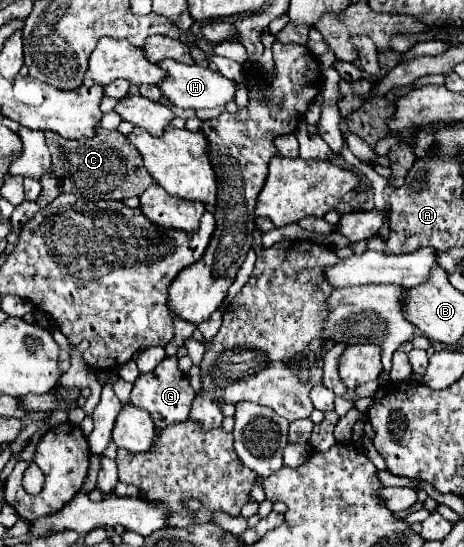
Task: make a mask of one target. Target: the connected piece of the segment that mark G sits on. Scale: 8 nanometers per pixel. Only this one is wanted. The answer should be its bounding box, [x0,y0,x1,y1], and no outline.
[131,357,195,431]

